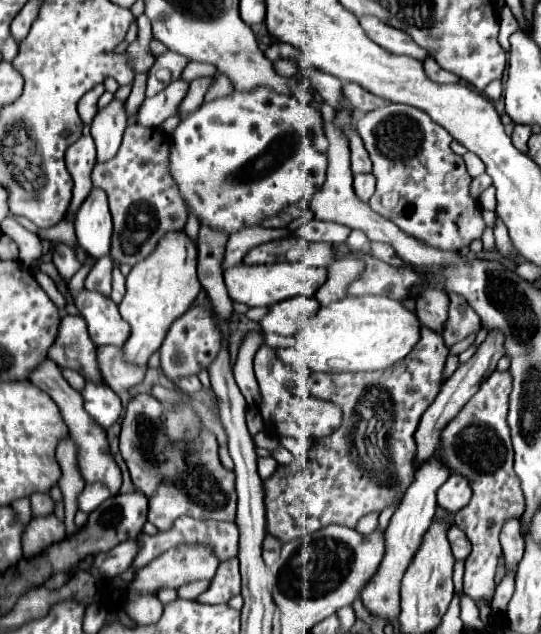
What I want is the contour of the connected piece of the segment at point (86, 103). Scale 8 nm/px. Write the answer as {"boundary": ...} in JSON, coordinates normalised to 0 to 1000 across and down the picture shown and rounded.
{"boundary":[[[183,134],[172,137],[172,140],[146,159],[146,181],[150,181],[153,194],[168,194],[168,188],[176,185],[179,156],[183,156]]]}

